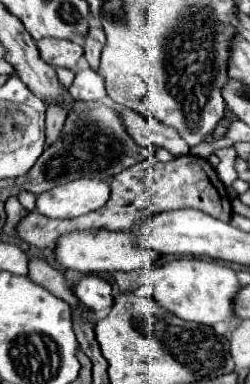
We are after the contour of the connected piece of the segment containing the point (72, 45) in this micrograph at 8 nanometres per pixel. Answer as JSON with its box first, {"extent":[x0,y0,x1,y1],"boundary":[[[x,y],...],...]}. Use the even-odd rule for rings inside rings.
{"extent":[36,38,84,68],"boundary":[[[42,38],[36,42],[40,58],[50,66],[62,66],[62,68],[74,68],[78,60],[82,58],[84,50],[80,44],[70,40],[58,40],[58,38]]]}

